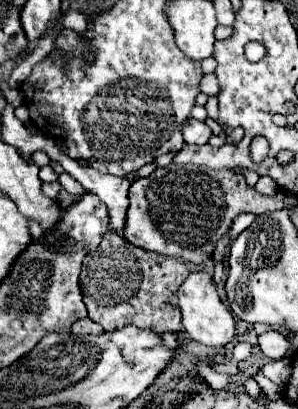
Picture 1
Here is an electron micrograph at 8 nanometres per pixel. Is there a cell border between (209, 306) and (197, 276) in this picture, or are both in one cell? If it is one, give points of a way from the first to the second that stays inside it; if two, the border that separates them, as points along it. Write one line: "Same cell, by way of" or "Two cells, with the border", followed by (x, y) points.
Same cell, by way of (204, 306)

